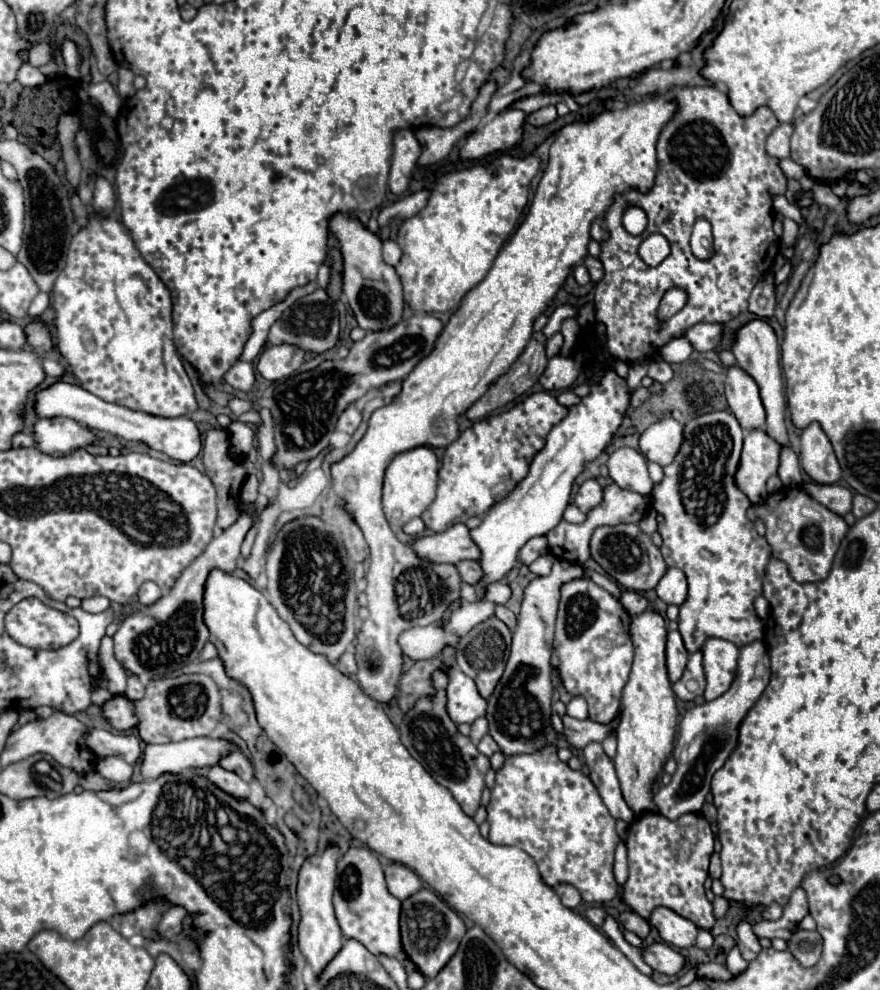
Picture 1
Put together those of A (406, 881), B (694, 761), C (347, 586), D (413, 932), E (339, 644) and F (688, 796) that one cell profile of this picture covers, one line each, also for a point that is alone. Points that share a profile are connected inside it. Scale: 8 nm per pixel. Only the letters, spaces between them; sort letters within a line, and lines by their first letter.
A
B F
C E
D

